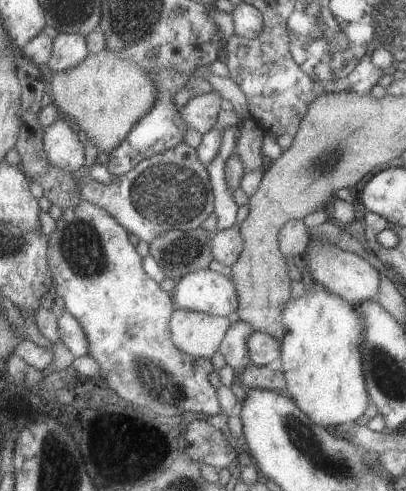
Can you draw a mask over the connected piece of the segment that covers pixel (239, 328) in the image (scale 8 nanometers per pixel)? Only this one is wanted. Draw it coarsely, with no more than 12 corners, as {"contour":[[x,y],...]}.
{"contour":[[232,323],[220,349],[232,368],[253,365],[248,345],[256,329]]}

